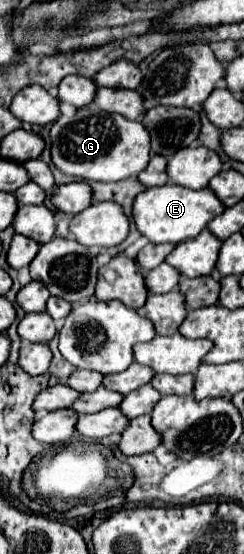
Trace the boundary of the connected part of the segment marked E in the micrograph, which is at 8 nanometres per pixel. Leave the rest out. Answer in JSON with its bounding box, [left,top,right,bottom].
[132,183,224,243]

